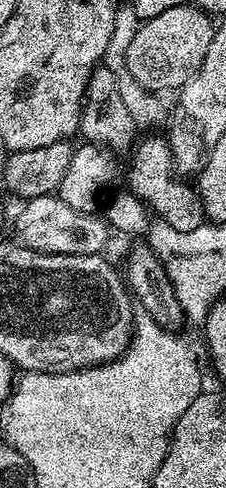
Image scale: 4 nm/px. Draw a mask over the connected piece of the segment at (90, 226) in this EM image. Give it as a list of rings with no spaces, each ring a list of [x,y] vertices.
[[[58,195],[31,198],[24,206],[25,214],[20,216],[17,224],[21,232],[20,239],[31,249],[57,255],[91,255],[104,251],[111,235],[111,228],[104,217],[73,209]]]

